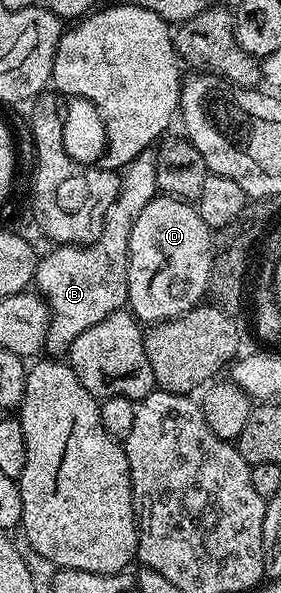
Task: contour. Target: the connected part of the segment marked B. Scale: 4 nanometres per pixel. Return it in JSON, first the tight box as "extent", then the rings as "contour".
{"extent":[33,150,159,357],"contour":[[[153,150],[141,151],[136,159],[133,159],[121,172],[122,184],[118,190],[118,196],[112,205],[108,205],[108,213],[104,217],[104,225],[100,237],[95,243],[85,245],[58,245],[47,255],[38,260],[38,267],[34,271],[33,286],[37,294],[48,301],[50,308],[50,324],[46,334],[45,350],[51,356],[58,357],[69,352],[72,341],[84,333],[84,329],[92,329],[92,325],[104,321],[112,313],[123,310],[128,303],[128,261],[130,260],[130,234],[136,217],[140,217],[140,209],[148,205],[155,195],[159,194],[156,181],[156,158]]]}

